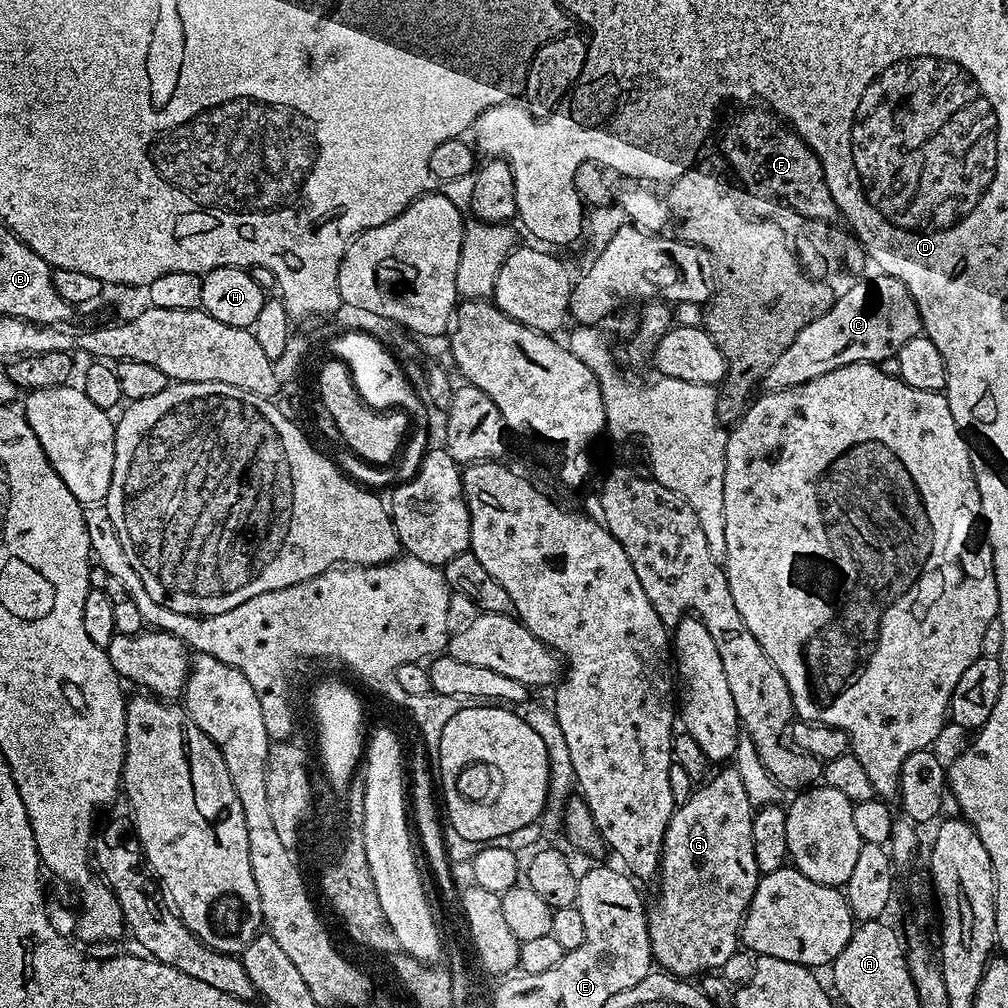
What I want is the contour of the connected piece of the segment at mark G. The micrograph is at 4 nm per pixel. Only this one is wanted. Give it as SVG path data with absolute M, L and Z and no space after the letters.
M736 767L721 768L724 769L716 777L713 775L707 782L701 783L692 797L673 811L660 855L660 893L656 896L656 905L653 908L651 905L646 912L652 959L663 971L677 978L696 978L701 974L715 973L735 954L736 944L738 948L741 943L740 926L762 875L758 862L754 862L754 808L746 796Z

